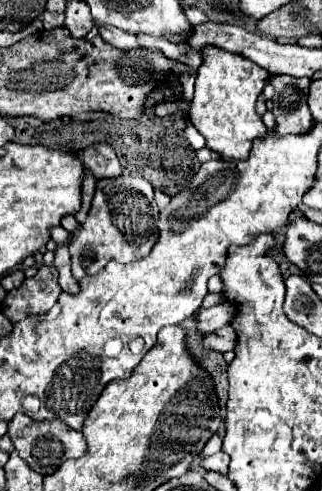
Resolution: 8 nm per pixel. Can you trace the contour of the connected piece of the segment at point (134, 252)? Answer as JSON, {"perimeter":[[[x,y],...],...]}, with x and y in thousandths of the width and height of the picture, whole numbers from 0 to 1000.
{"perimeter":[[[351,360],[307,365],[301,389],[283,413],[283,430],[245,470],[227,475],[214,491],[227,564],[258,568],[295,560],[339,532],[407,536],[450,527],[494,487],[494,422],[475,405],[475,381],[438,360]]]}

